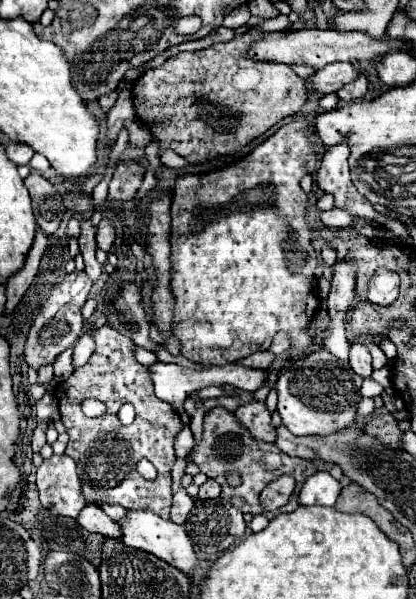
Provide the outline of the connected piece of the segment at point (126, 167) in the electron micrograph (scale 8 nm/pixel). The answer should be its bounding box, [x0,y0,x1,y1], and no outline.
[108,161,144,201]

